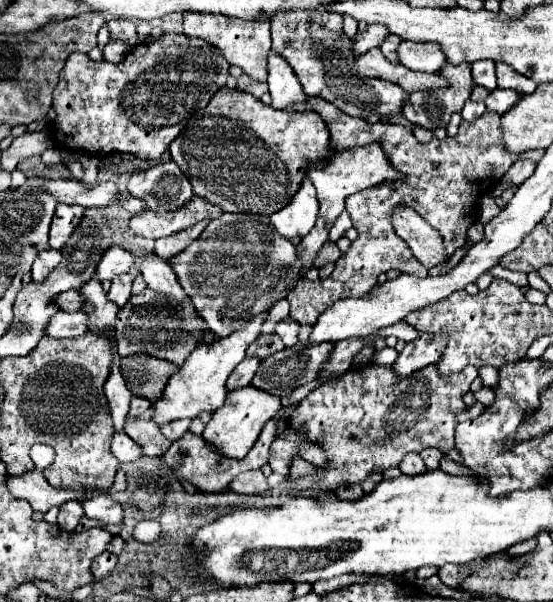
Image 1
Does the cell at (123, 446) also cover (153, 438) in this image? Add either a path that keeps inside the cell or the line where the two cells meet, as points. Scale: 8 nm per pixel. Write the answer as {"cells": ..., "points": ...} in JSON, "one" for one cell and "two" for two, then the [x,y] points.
{"cells":"two","points":[[124,432],[135,443],[137,443],[139,447],[141,447],[142,456]]}

